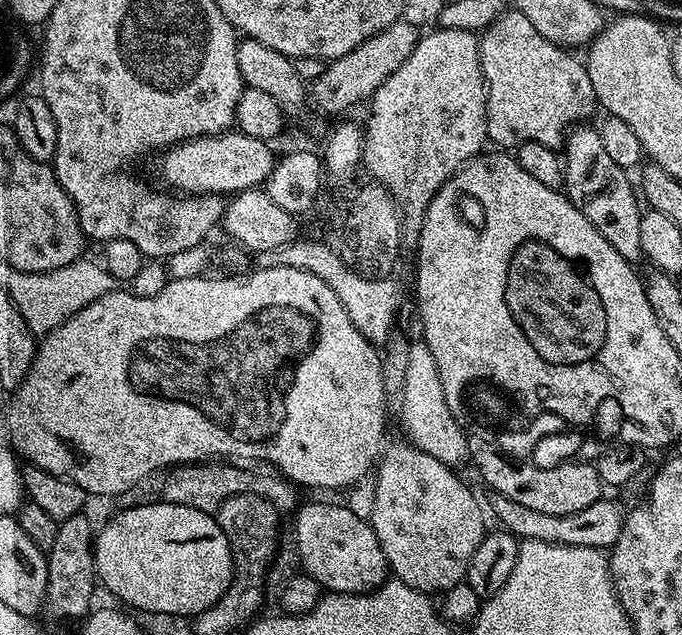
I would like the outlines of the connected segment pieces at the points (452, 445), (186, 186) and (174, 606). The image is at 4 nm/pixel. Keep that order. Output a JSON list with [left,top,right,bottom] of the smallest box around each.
[[400,342,469,468],[160,130,278,194],[94,502,232,618]]

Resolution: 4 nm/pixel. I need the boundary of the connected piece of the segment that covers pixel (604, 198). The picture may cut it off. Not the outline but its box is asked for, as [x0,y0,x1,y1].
[562,126,642,262]

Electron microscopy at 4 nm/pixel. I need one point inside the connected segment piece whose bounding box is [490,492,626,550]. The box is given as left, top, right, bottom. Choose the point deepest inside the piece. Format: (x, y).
(599, 526)

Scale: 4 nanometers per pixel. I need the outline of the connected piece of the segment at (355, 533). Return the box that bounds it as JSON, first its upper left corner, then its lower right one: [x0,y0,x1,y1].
[294,503,390,594]

